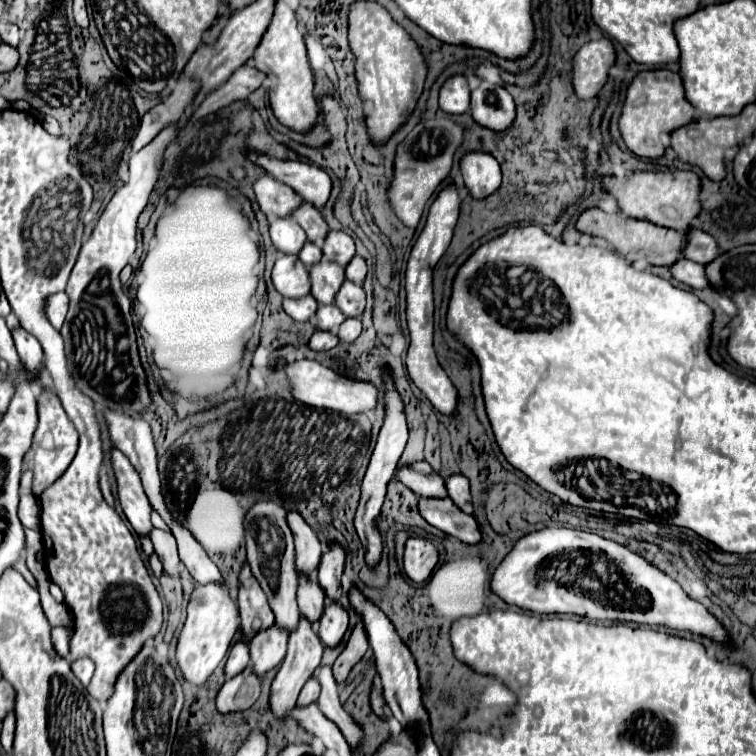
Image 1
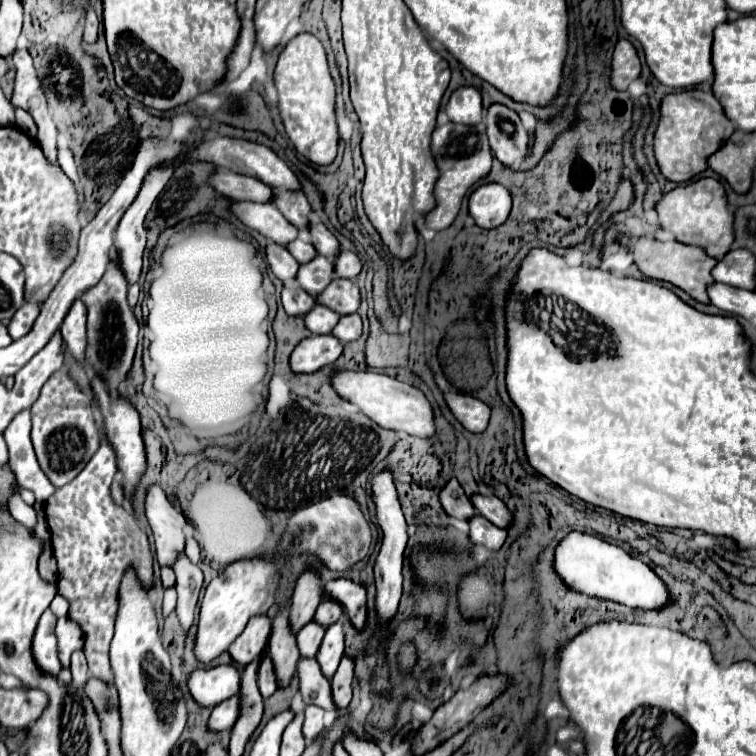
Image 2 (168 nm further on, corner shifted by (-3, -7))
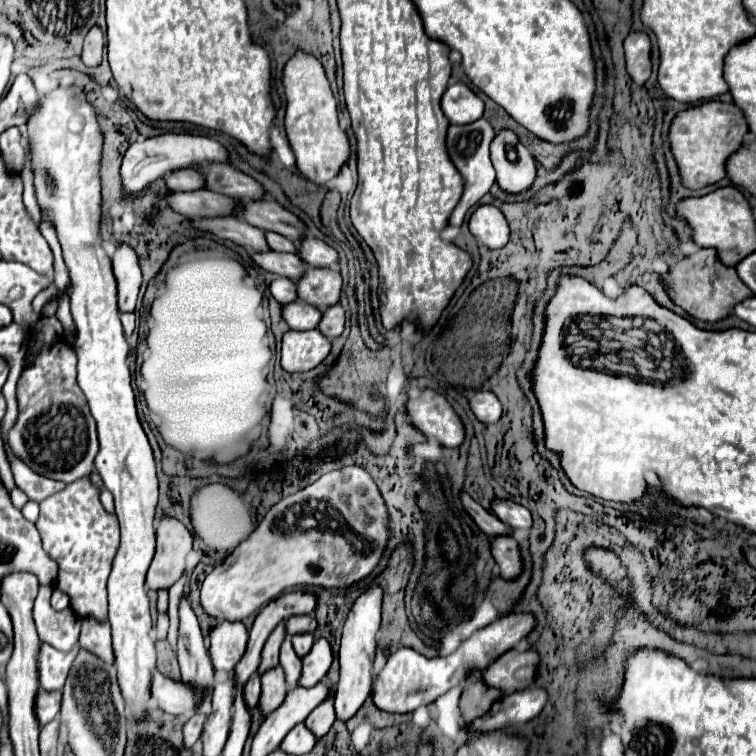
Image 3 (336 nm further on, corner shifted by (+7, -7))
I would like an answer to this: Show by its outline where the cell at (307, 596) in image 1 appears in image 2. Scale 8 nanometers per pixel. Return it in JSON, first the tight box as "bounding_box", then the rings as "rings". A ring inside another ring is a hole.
{"bounding_box":[296,620,326,658],"rings":[[[314,620],[310,624],[306,624],[306,628],[302,628],[296,636],[300,654],[306,656],[306,658],[314,658],[318,648],[320,648],[324,634],[326,634],[326,628],[322,624],[314,624]]]}

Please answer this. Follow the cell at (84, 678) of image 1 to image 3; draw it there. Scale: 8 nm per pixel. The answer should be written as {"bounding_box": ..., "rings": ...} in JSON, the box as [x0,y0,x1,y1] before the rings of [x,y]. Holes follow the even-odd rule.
{"bounding_box":[32,586,82,650],"rings":[[[42,586],[34,600],[32,616],[38,636],[40,640],[52,644],[58,650],[70,650],[78,640],[82,620],[70,608],[56,612],[50,606],[50,596],[52,596],[52,586]]]}

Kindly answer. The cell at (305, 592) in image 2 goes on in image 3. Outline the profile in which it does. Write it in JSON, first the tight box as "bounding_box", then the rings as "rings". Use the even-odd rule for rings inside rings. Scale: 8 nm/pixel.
{"bounding_box":[258,624,286,676],"rings":[[[278,624],[278,626],[274,628],[274,632],[270,634],[264,650],[262,650],[262,660],[260,660],[260,668],[258,668],[258,674],[260,674],[260,676],[262,676],[266,670],[278,666],[278,650],[280,650],[280,644],[282,644],[284,638],[286,638],[284,624]]]}

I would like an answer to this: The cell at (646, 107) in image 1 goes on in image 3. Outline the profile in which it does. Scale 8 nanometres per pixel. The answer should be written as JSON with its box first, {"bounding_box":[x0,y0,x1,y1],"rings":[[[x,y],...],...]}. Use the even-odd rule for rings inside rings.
{"bounding_box":[670,100,748,190],"rings":[[[710,100],[680,112],[672,122],[670,142],[680,166],[682,184],[690,190],[700,190],[726,178],[726,160],[736,152],[736,148],[740,148],[746,134],[748,122],[744,120],[744,112],[740,112],[732,102]]]}

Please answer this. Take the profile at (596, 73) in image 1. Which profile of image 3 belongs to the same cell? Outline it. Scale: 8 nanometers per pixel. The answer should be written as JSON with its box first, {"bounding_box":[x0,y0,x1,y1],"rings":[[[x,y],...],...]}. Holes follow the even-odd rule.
{"bounding_box":[624,32,652,84],"rings":[[[632,32],[624,40],[626,68],[636,84],[644,84],[652,74],[652,44],[646,32]]]}

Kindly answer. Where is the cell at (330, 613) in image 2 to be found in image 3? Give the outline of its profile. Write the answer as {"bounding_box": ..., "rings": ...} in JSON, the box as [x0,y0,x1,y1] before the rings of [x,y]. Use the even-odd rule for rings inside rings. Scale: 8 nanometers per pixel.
{"bounding_box":[284,614,316,636],"rings":[[[310,614],[290,616],[288,620],[284,620],[284,626],[286,626],[286,634],[294,636],[294,634],[304,634],[304,632],[314,632],[316,630],[316,620]]]}

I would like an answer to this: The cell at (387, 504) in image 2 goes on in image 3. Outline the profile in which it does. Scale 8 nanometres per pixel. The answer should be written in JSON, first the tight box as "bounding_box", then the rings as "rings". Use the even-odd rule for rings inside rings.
{"bounding_box":[334,586,382,722],"rings":[[[374,586],[360,594],[360,598],[356,600],[356,604],[348,614],[344,634],[342,634],[342,646],[340,646],[340,680],[334,692],[334,710],[338,720],[342,722],[348,722],[364,704],[364,700],[370,696],[372,690],[370,670],[374,662],[376,634],[380,628],[380,612],[382,612],[382,588]]]}

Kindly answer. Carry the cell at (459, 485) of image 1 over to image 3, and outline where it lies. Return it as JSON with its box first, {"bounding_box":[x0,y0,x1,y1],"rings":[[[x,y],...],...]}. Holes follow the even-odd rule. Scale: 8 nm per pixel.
{"bounding_box":[492,500,532,530],"rings":[[[494,500],[492,512],[512,530],[530,530],[530,526],[532,526],[530,510],[512,500]]]}

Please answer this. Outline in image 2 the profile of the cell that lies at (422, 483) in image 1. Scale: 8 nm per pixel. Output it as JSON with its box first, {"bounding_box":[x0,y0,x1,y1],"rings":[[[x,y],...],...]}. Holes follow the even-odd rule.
{"bounding_box":[438,478,474,520],"rings":[[[450,478],[438,492],[438,500],[442,504],[442,510],[452,516],[452,518],[460,518],[460,520],[468,520],[474,514],[474,508],[466,496],[466,492],[460,488],[456,478]]]}

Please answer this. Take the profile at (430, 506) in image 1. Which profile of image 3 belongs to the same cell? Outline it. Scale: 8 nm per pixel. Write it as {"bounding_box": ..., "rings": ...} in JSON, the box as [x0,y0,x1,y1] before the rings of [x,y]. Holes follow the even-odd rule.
{"bounding_box":[492,536,522,580],"rings":[[[498,536],[492,540],[492,556],[500,566],[500,574],[508,580],[516,580],[522,574],[520,546],[512,536]]]}

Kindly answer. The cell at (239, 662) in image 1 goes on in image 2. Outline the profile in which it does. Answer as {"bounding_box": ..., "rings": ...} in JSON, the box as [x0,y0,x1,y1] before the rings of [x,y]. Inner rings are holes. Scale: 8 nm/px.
{"bounding_box":[188,664,242,706],"rings":[[[234,664],[196,670],[188,678],[188,688],[200,706],[216,706],[218,702],[238,694],[242,674]]]}

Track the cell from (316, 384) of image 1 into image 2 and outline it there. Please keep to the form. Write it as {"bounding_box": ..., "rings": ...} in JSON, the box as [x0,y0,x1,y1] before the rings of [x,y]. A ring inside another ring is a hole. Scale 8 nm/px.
{"bounding_box":[328,370,434,438],"rings":[[[340,370],[340,372],[332,372],[328,376],[328,384],[342,400],[354,404],[364,416],[368,416],[382,428],[406,432],[406,434],[420,436],[420,438],[428,438],[434,434],[432,408],[430,408],[428,400],[424,398],[424,394],[418,388],[414,388],[406,382],[398,382],[396,378],[378,374],[378,372]]]}

